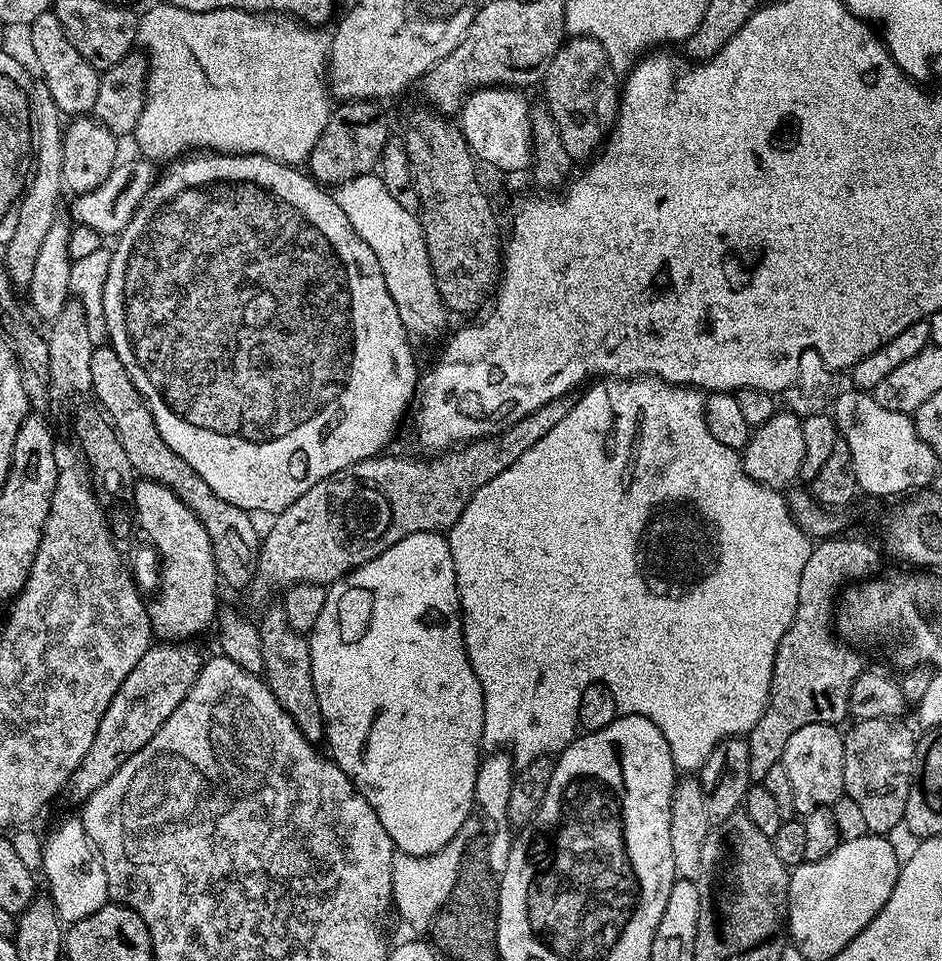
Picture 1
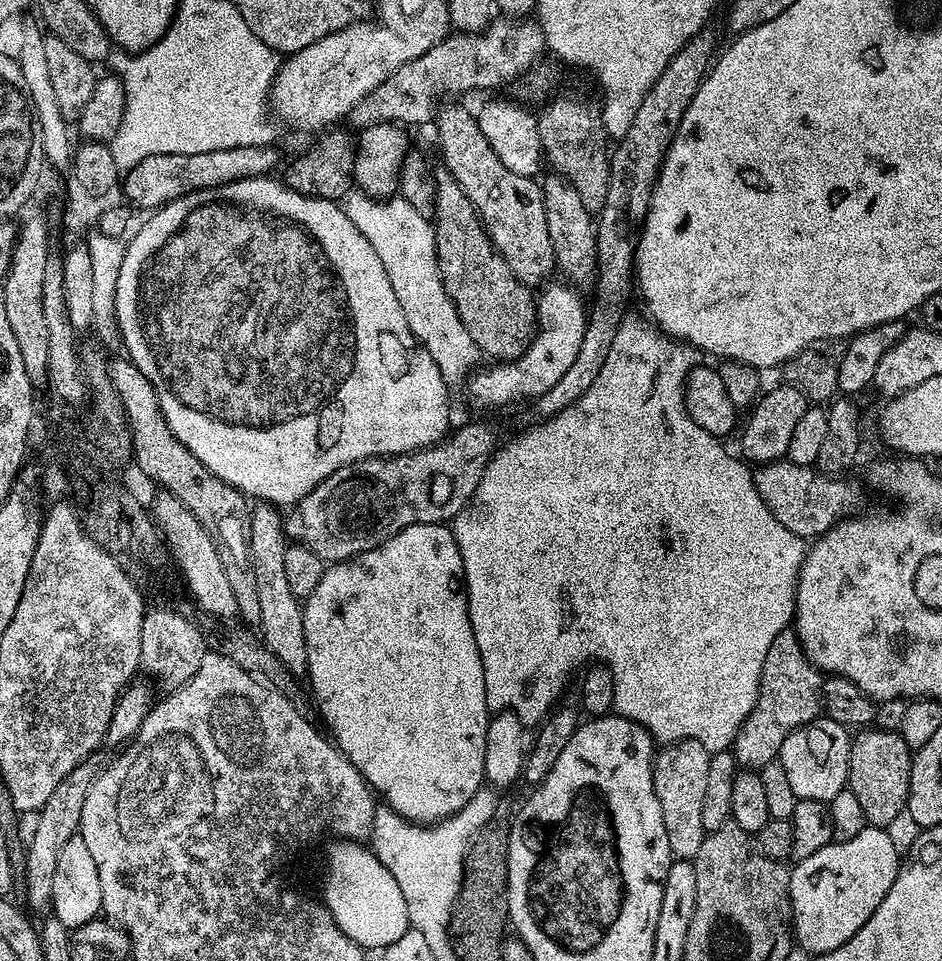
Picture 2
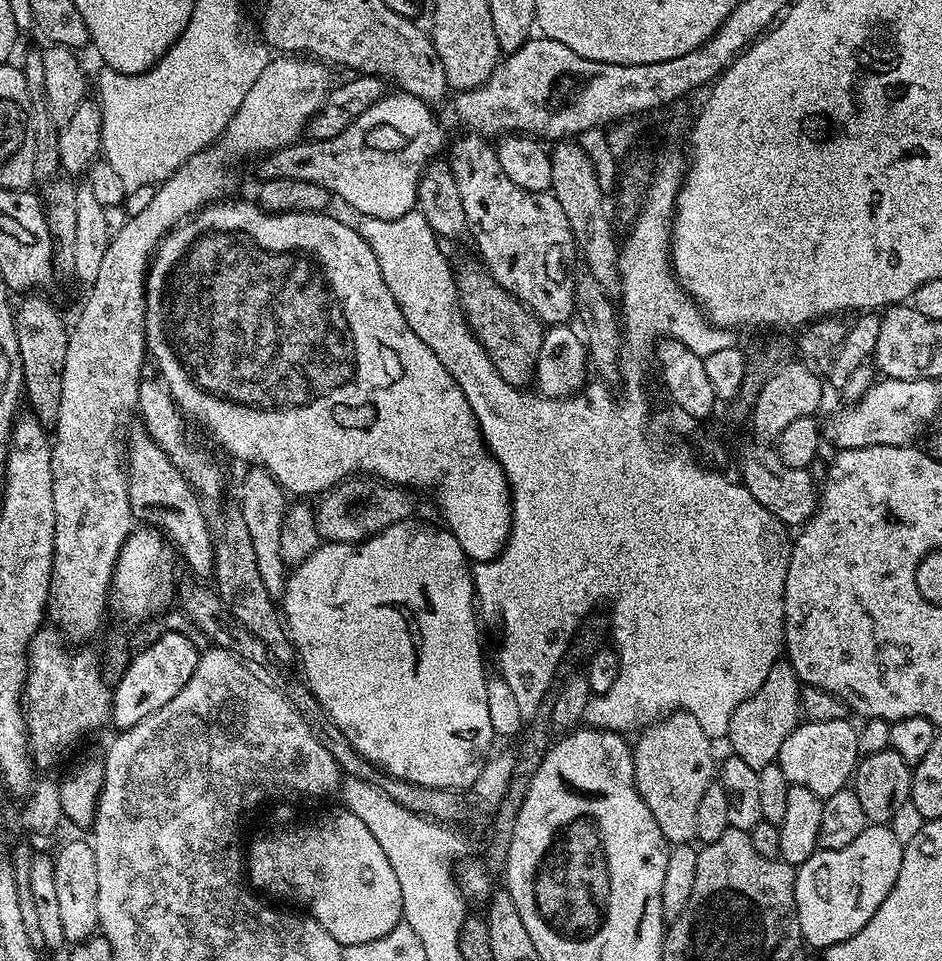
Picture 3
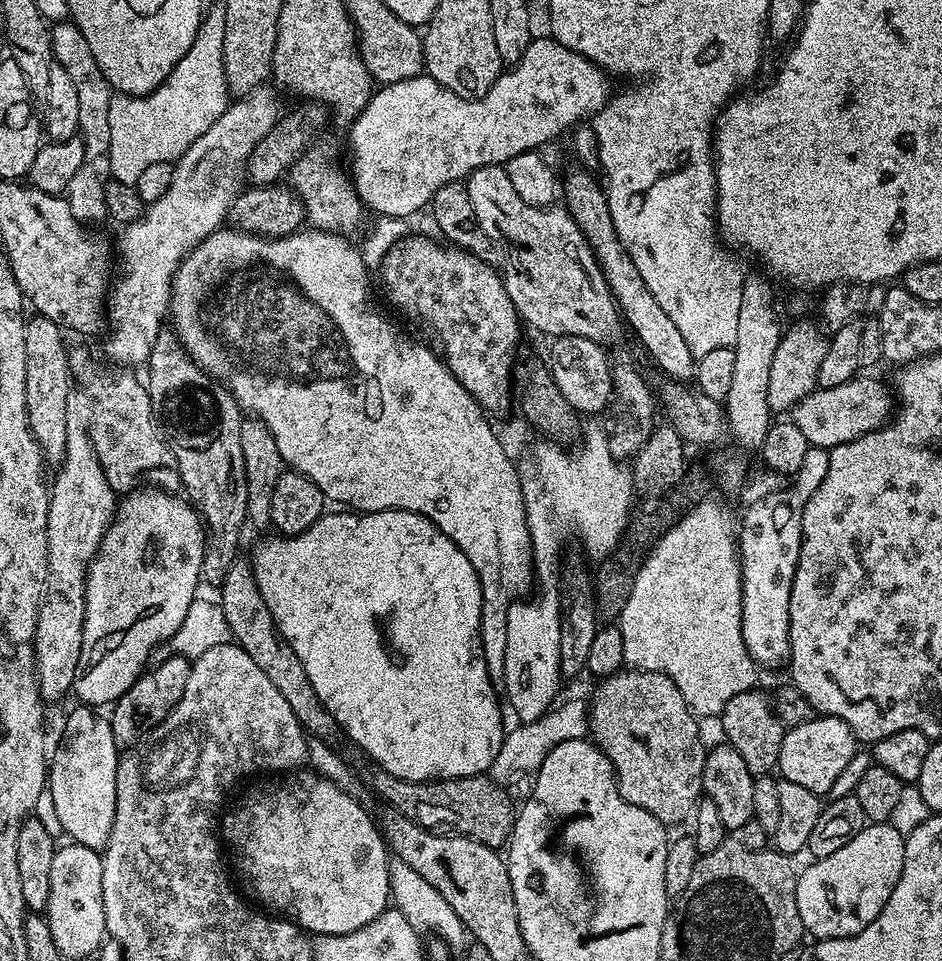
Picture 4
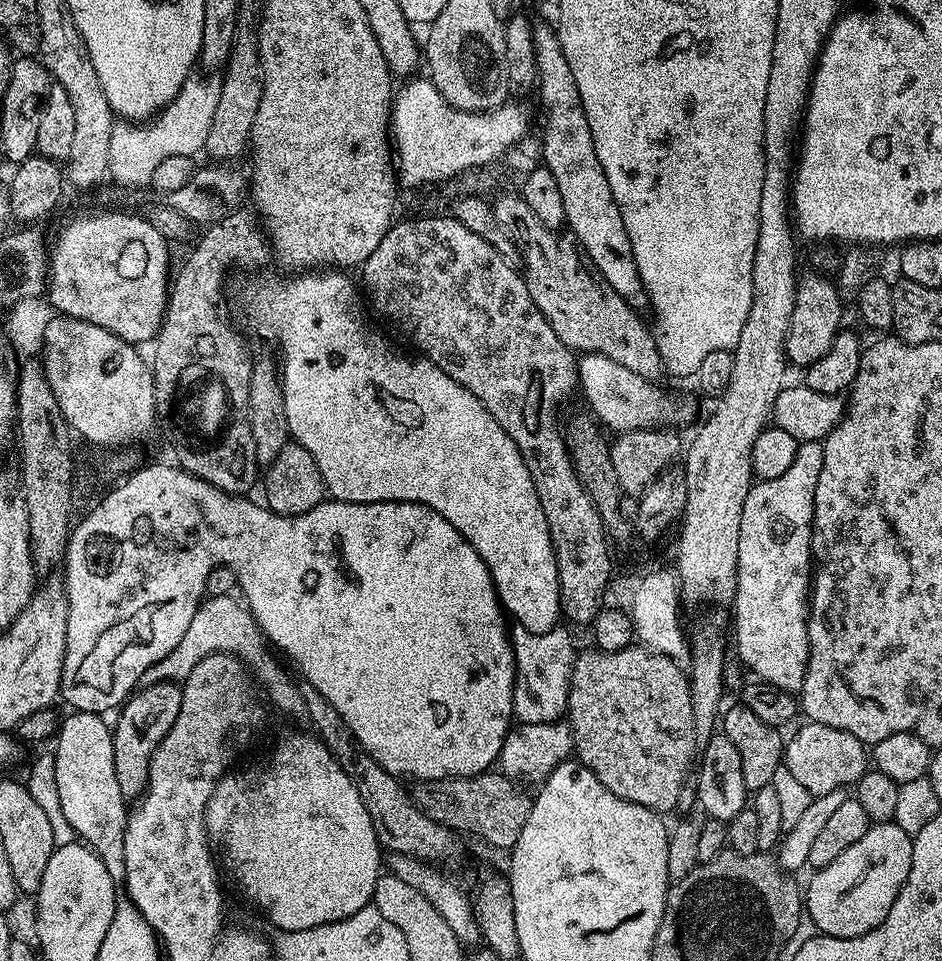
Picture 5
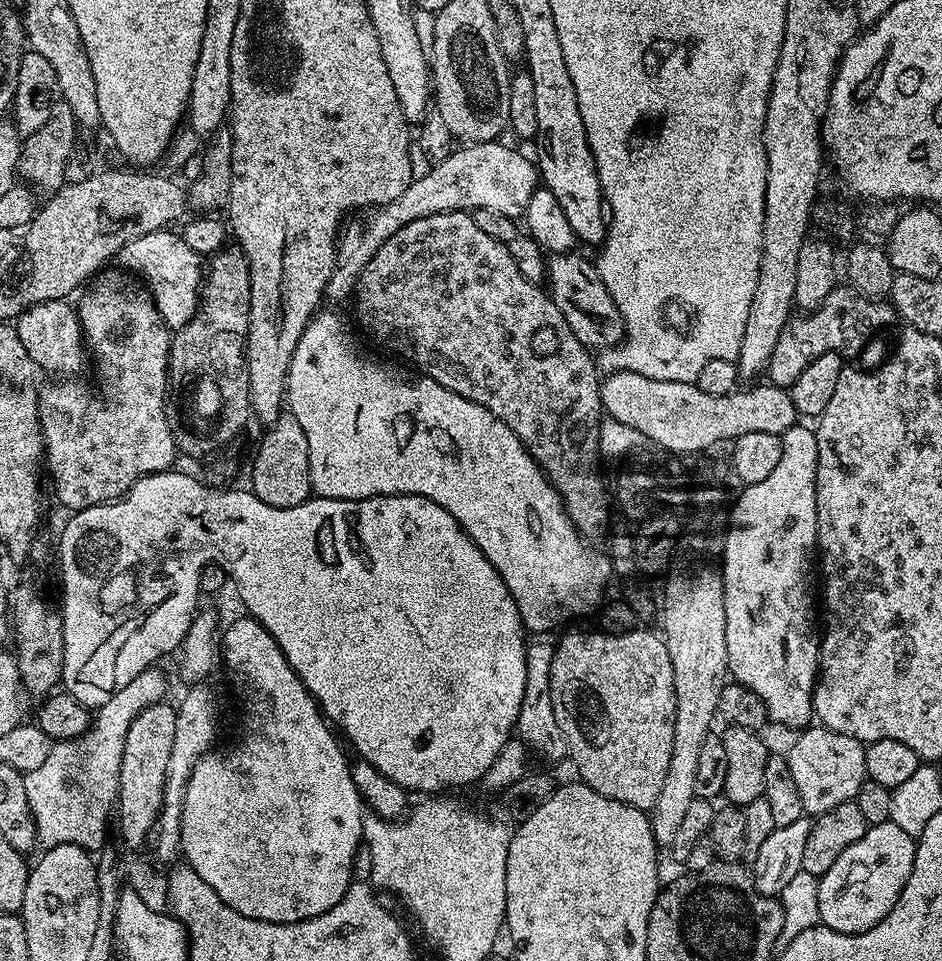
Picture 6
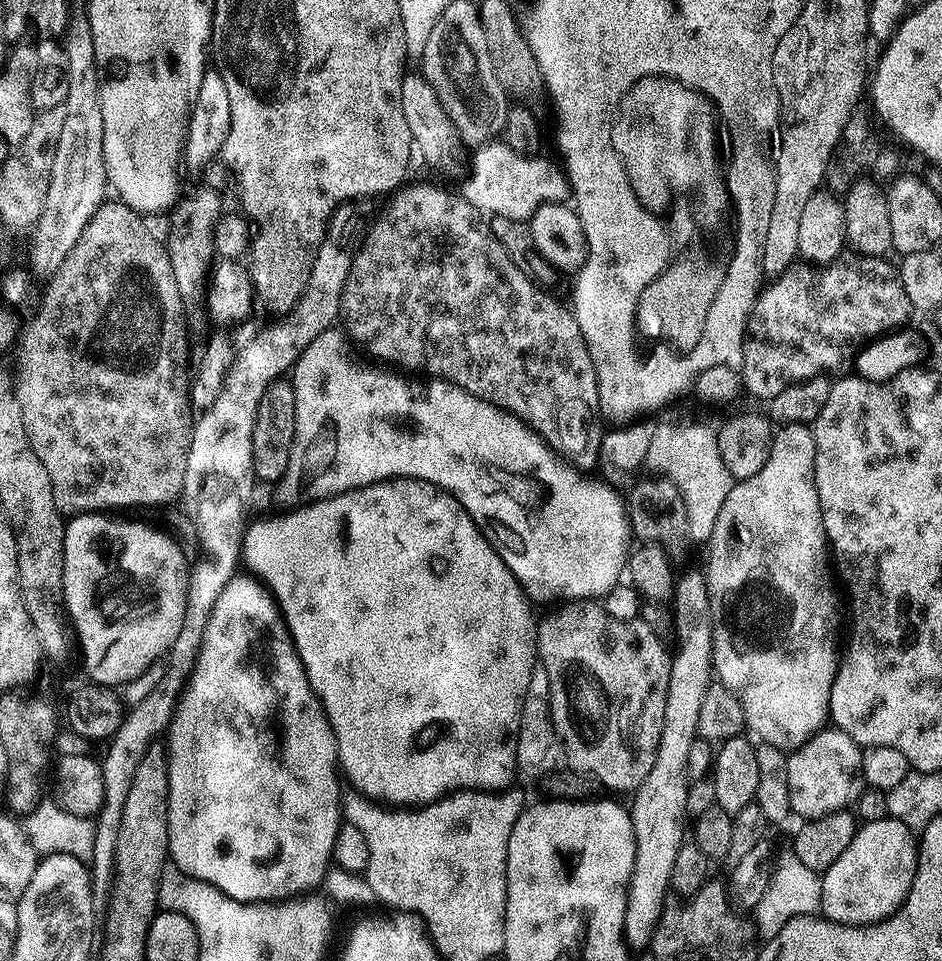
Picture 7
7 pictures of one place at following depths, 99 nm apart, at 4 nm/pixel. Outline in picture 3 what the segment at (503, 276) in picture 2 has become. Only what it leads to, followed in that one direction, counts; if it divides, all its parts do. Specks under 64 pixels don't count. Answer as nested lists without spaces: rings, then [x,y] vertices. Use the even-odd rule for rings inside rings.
[[[468,264],[461,272],[459,269],[455,277],[458,303],[463,311],[464,319],[468,321],[469,328],[476,335],[477,342],[486,350],[488,361],[494,366],[494,370],[498,370],[498,374],[502,374],[502,378],[506,378],[506,382],[510,382],[510,386],[521,390],[527,389],[533,383],[536,374],[536,363],[540,357],[546,331],[545,325],[518,297],[507,292],[489,274],[487,268],[483,266],[475,268],[474,265]]]

